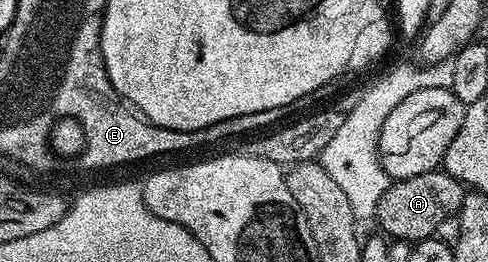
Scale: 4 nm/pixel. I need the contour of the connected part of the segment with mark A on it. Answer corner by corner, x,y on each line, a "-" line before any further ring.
441,168
394,181
387,192
383,192
383,200
379,200
376,225
381,225
390,239
416,244
436,235
439,220
460,211
466,193
462,182
455,180

